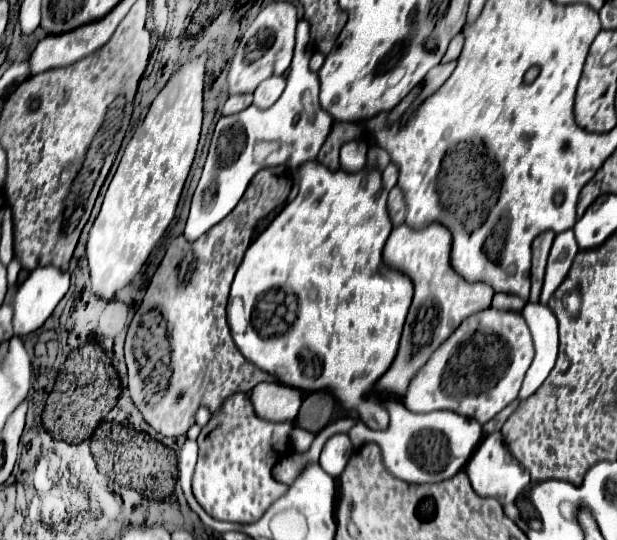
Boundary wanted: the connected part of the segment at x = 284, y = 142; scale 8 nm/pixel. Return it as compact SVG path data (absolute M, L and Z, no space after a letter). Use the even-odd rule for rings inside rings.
M300 20L298 28L296 28L294 60L290 64L290 74L286 78L288 86L286 86L284 94L278 98L278 102L274 106L270 106L268 110L250 106L250 108L234 114L234 120L230 120L230 124L238 124L238 128L242 128L242 136L246 136L246 144L250 144L250 148L254 148L260 142L276 142L278 148L284 152L286 164L290 168L298 168L304 162L314 160L332 130L332 120L324 118L324 115L330 114L318 108L318 74L310 72L310 68L308 68L308 62L312 56L308 32L310 32L308 22ZM294 118L298 118L296 124L292 124Z

